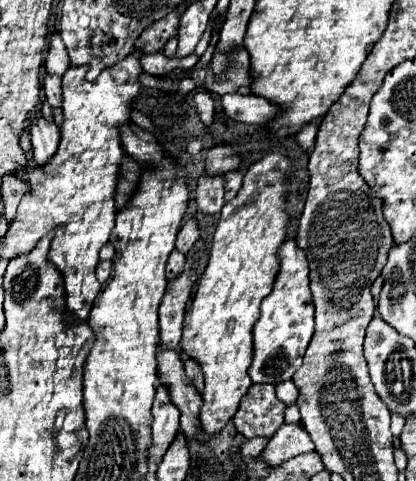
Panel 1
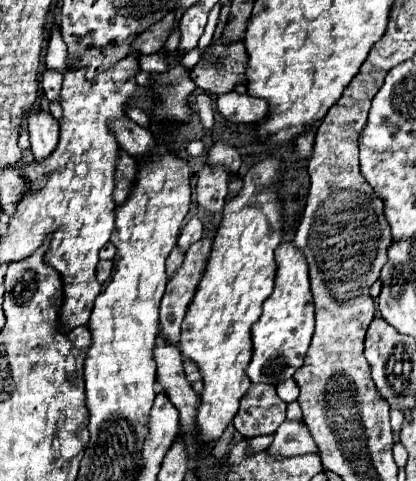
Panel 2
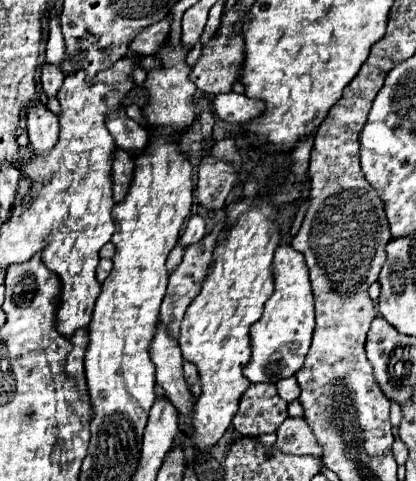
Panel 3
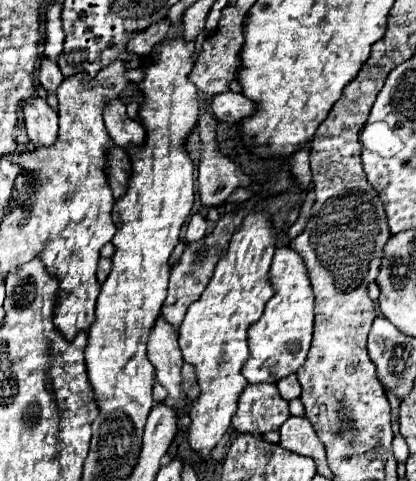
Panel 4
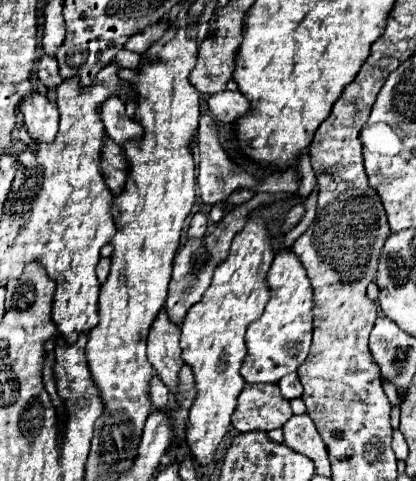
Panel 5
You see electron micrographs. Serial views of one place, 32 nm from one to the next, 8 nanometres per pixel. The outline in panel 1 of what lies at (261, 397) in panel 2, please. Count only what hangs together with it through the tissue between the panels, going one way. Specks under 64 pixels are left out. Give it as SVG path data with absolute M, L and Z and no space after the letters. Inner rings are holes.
M252 384L234 416L236 430L244 438L270 438L284 424L286 406L274 394L272 384Z

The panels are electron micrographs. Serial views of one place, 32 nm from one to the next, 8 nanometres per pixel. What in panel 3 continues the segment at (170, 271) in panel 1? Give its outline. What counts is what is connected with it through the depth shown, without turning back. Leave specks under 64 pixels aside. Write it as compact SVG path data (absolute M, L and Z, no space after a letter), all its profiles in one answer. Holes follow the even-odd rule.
M176 244L174 250L170 252L168 260L166 260L166 270L168 270L168 272L174 272L174 270L178 268L178 264L180 264L180 260L182 260L182 254L184 254L184 248L180 248L180 244Z

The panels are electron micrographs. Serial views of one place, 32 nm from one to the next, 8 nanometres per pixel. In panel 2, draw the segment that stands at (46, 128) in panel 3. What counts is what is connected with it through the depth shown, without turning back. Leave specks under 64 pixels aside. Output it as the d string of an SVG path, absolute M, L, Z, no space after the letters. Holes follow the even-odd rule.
M34 110L28 118L28 130L34 160L36 162L46 160L58 146L58 122L50 114Z

